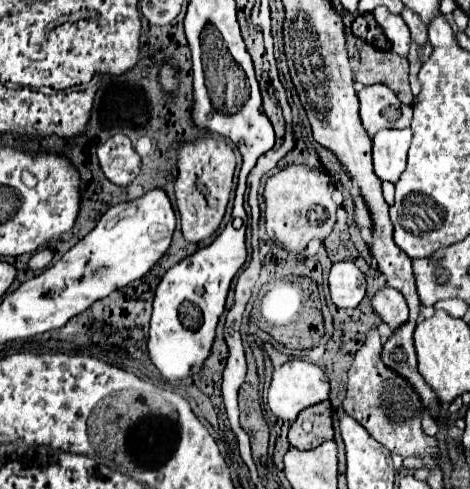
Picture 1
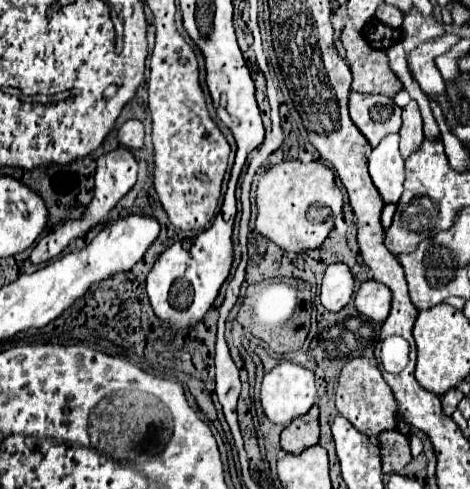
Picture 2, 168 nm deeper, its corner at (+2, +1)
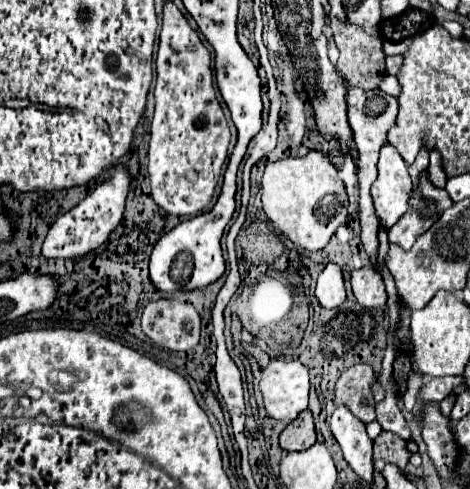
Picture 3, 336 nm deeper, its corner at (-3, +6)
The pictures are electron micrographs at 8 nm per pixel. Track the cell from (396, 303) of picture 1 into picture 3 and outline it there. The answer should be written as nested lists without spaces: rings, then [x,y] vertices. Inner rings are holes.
[[[370,266],[350,272],[350,284],[354,298],[364,308],[384,308],[386,306],[386,288],[382,274]]]

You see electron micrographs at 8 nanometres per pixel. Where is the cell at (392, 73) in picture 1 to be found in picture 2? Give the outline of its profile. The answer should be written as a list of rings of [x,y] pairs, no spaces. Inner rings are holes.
[[[351,21],[345,23],[341,41],[347,49],[345,59],[353,73],[353,91],[395,97],[403,89],[401,79],[397,79],[397,75],[393,75],[393,69],[389,67],[387,53],[371,49],[365,37],[359,31],[355,31]]]

